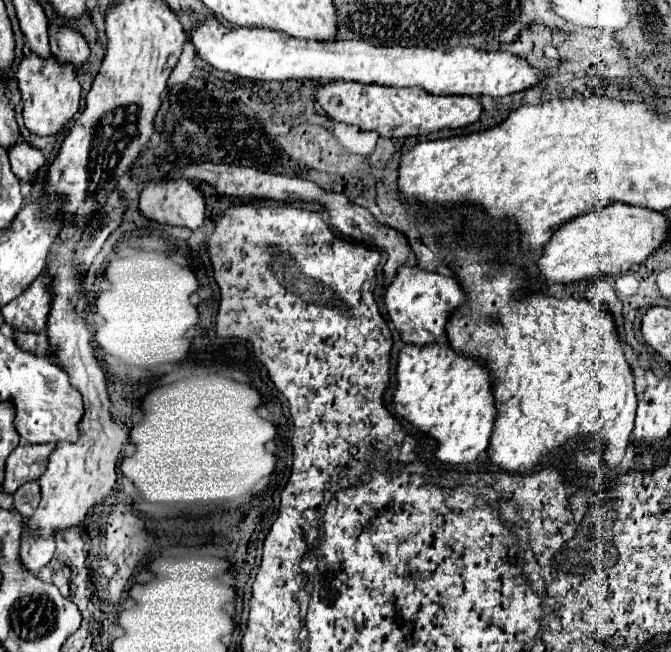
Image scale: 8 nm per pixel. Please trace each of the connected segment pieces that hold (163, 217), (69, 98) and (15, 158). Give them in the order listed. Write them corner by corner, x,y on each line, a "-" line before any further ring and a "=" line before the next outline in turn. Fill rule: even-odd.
152,180
152,182
146,182
146,186
140,194
138,210
144,218
148,218
152,222
196,230
204,224
206,200
204,200
204,194
200,190
196,190
194,184
188,180
=
38,54
24,56
14,70
16,86
22,94
22,108
24,108
24,124
32,134
50,136
58,134
64,124
78,112
80,106
80,84
76,80
76,68
72,64
58,62
54,56
40,58
=
24,140
12,144
12,148
8,148
8,152
10,152
12,172
26,184
32,182
32,176
38,172
38,168
42,168
46,164
44,154
38,148
26,144

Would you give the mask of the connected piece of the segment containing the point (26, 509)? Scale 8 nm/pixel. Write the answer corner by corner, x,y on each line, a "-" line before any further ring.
26,482
24,486
20,486
14,492
14,506
24,518
30,518
34,514
34,510
38,508
38,504
40,504
40,486
38,486
38,482

